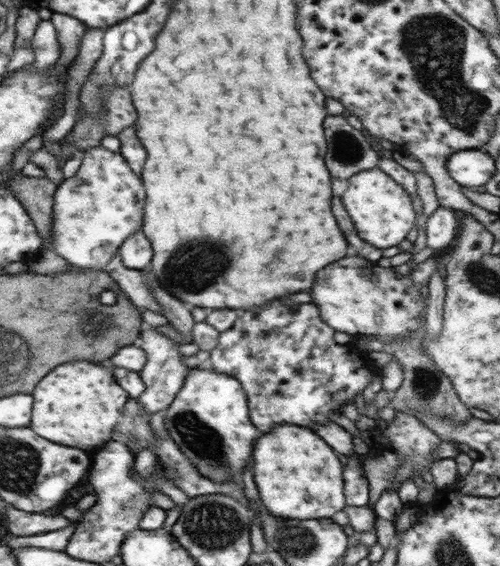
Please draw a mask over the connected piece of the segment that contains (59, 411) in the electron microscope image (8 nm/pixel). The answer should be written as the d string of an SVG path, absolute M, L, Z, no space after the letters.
M73 361L57 367L57 371L49 373L39 383L33 397L33 431L45 435L45 439L53 439L53 443L81 447L83 451L93 451L113 439L119 419L125 413L125 403L131 401L111 369L87 361Z

